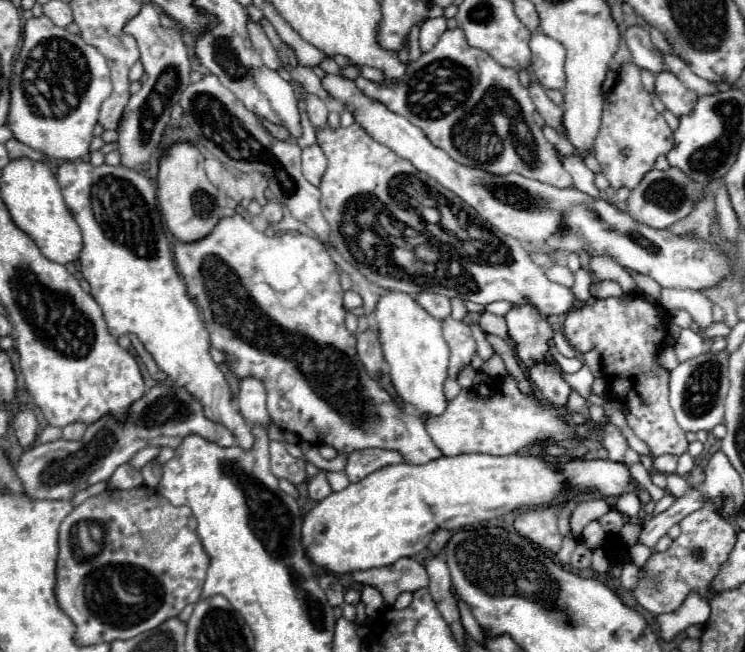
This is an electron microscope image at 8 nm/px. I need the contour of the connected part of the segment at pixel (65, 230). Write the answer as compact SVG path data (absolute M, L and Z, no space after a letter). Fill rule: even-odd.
M27 157L9 161L1 171L1 197L13 223L35 241L47 259L67 265L79 257L79 249L83 249L79 225L65 207L59 183L45 163Z

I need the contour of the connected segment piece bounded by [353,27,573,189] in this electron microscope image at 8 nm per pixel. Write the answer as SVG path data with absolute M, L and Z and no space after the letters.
M459 27L447 29L429 53L411 61L403 81L393 85L389 81L375 83L359 75L353 83L365 97L409 119L435 147L443 149L461 165L493 175L519 173L559 189L573 187L573 179L565 171L559 151L543 137L543 131L533 121L535 105L529 91L519 83L517 73L471 47Z

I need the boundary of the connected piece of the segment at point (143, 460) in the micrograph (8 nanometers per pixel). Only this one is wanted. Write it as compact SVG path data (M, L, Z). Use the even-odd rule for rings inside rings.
M145 447L145 449L141 449L139 453L133 455L133 459L129 461L129 465L131 465L133 469L141 469L141 467L147 465L149 461L153 461L153 459L157 457L157 453L159 453L159 447Z

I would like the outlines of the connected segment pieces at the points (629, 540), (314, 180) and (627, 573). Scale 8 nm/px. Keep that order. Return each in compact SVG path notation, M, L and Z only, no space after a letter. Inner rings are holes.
M627 523L619 531L619 536L627 547L631 547L637 543L641 529L640 525Z
M309 145L309 147L305 147L303 153L301 153L301 165L303 165L303 175L305 175L305 179L307 179L311 185L319 187L321 177L323 177L325 167L327 167L327 159L325 159L321 147L319 147L319 145Z
M623 563L623 571L621 571L621 585L627 589L627 591L633 591L637 587L637 579L639 579L639 567L635 563Z

